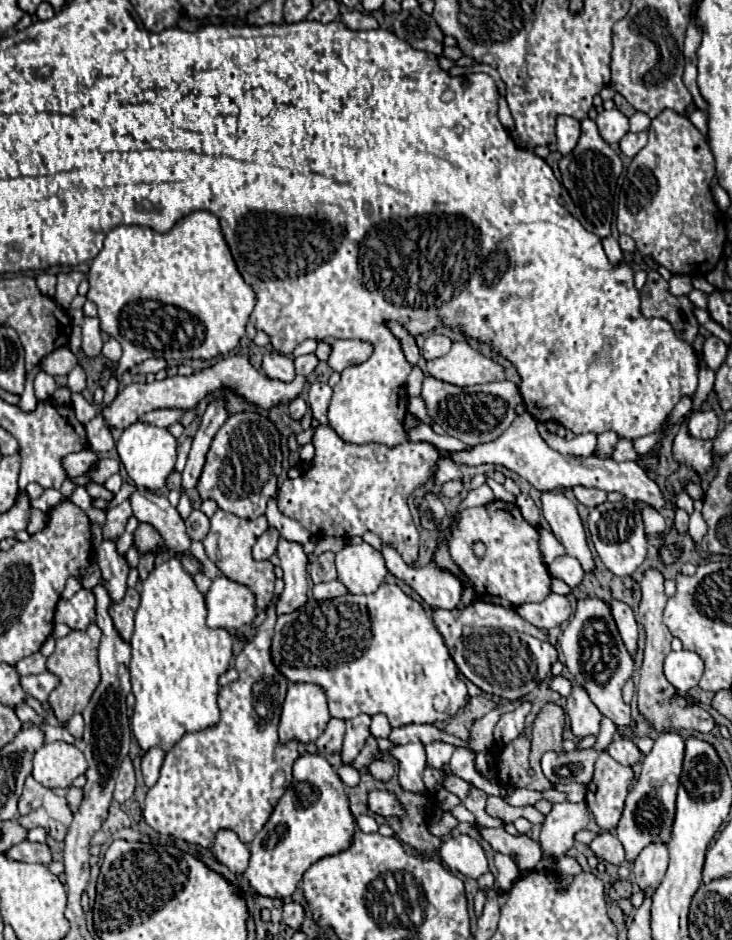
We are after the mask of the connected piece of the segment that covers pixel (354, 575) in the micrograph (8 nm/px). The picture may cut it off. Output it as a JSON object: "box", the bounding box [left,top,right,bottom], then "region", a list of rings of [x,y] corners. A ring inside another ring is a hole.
{"box":[335,542,387,594],"region":[[[365,542],[359,546],[347,544],[335,554],[335,564],[337,580],[343,582],[351,594],[371,594],[387,576],[381,552]]]}

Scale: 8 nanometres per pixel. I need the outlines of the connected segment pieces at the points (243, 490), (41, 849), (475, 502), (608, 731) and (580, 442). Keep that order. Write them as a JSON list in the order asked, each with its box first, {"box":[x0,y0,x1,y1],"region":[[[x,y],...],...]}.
[{"box":[197,412,283,518],"region":[[[257,412],[229,416],[211,442],[197,492],[201,500],[215,500],[221,510],[239,518],[263,516],[267,500],[277,492],[277,478],[283,470],[281,460],[279,432],[273,422]]]},{"box":[3,840,51,866],"region":[[[29,840],[19,842],[19,846],[11,846],[11,850],[3,854],[9,854],[9,858],[17,862],[39,862],[45,866],[51,862],[51,850],[47,844],[33,844]]]},{"box":[457,482,493,512],"region":[[[485,482],[483,486],[479,486],[479,488],[475,488],[475,490],[469,490],[467,498],[459,504],[457,512],[463,512],[463,510],[469,508],[469,506],[485,506],[485,504],[489,504],[491,500],[493,500],[493,490],[491,490],[489,484]]]},{"box":[595,718,617,752],"region":[[[603,718],[601,720],[601,732],[599,732],[599,736],[597,736],[597,742],[595,742],[595,750],[599,750],[599,752],[603,752],[609,744],[611,744],[611,740],[613,740],[613,734],[617,732],[617,726],[609,720],[609,718]]]},{"box":[539,424,597,456],"region":[[[539,424],[539,432],[553,450],[557,450],[559,454],[567,454],[567,456],[591,456],[597,444],[595,434],[581,434],[581,436],[575,436],[573,440],[565,440],[557,434],[549,434],[545,430],[545,424]]]}]

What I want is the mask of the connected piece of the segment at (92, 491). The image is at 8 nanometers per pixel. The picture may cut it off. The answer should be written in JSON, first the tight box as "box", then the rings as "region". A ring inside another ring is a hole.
{"box":[83,482,113,500],"region":[[[87,482],[87,484],[83,484],[83,488],[89,492],[89,496],[91,496],[91,498],[103,498],[103,500],[111,500],[111,498],[113,498],[113,494],[111,494],[111,492],[107,492],[107,490],[103,488],[103,484]]]}

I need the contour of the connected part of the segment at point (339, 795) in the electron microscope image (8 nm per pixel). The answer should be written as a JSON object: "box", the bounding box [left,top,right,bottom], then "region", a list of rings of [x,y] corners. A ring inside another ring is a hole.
{"box":[243,754,357,898],"region":[[[319,754],[299,756],[293,764],[293,782],[275,806],[269,822],[249,844],[251,860],[243,878],[251,884],[247,892],[269,898],[287,898],[295,892],[303,872],[319,858],[339,854],[351,846],[357,822],[349,810],[345,784],[331,764]]]}

